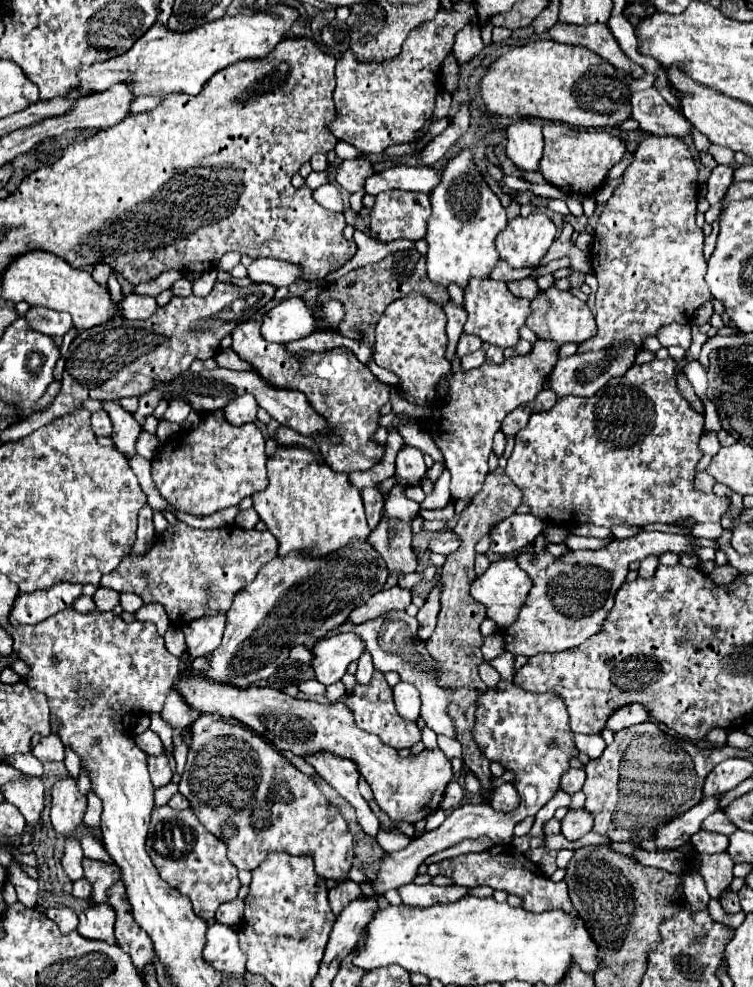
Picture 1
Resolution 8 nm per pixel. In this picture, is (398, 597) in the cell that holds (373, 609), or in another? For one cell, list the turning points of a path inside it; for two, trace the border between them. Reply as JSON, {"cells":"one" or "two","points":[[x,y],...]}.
{"cells":"one","points":[[384,603]]}

